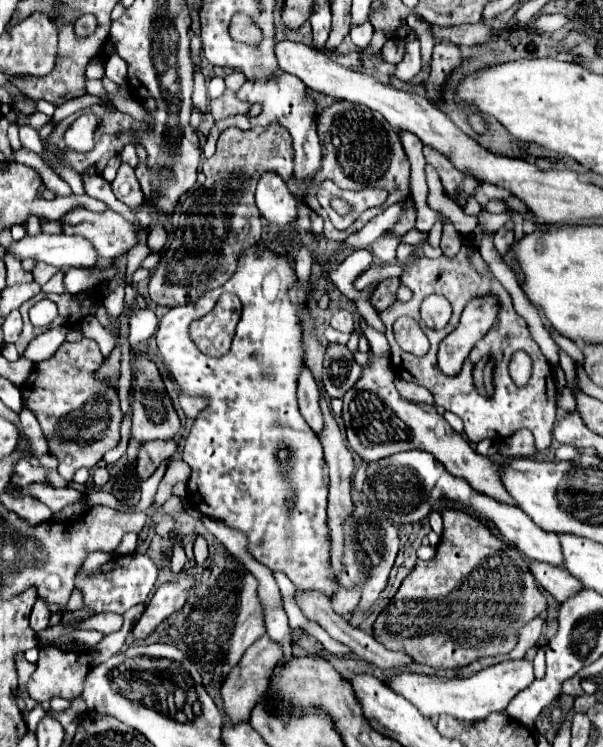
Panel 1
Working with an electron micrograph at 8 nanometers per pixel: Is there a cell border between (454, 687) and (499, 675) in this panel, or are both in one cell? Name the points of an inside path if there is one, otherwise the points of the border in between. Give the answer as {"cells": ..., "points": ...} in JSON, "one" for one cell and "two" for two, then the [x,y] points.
{"cells":"one","points":[[476,685]]}

